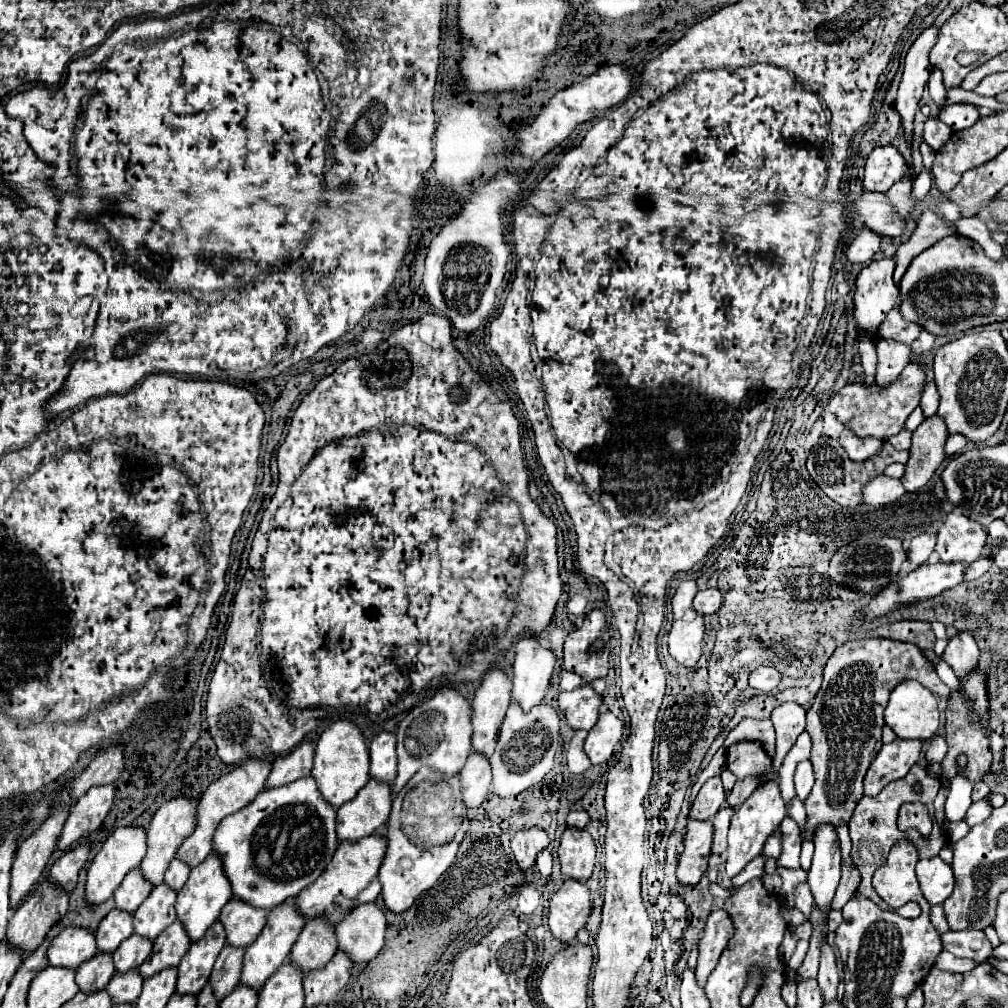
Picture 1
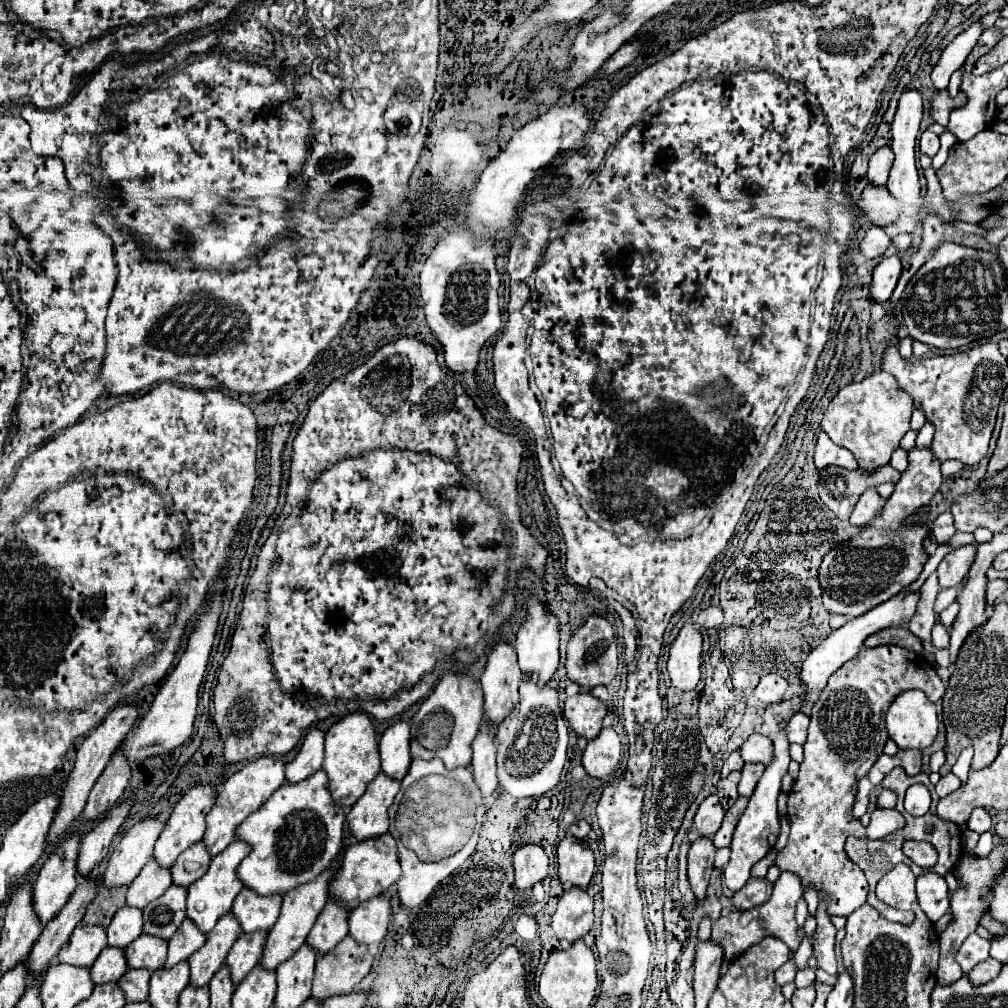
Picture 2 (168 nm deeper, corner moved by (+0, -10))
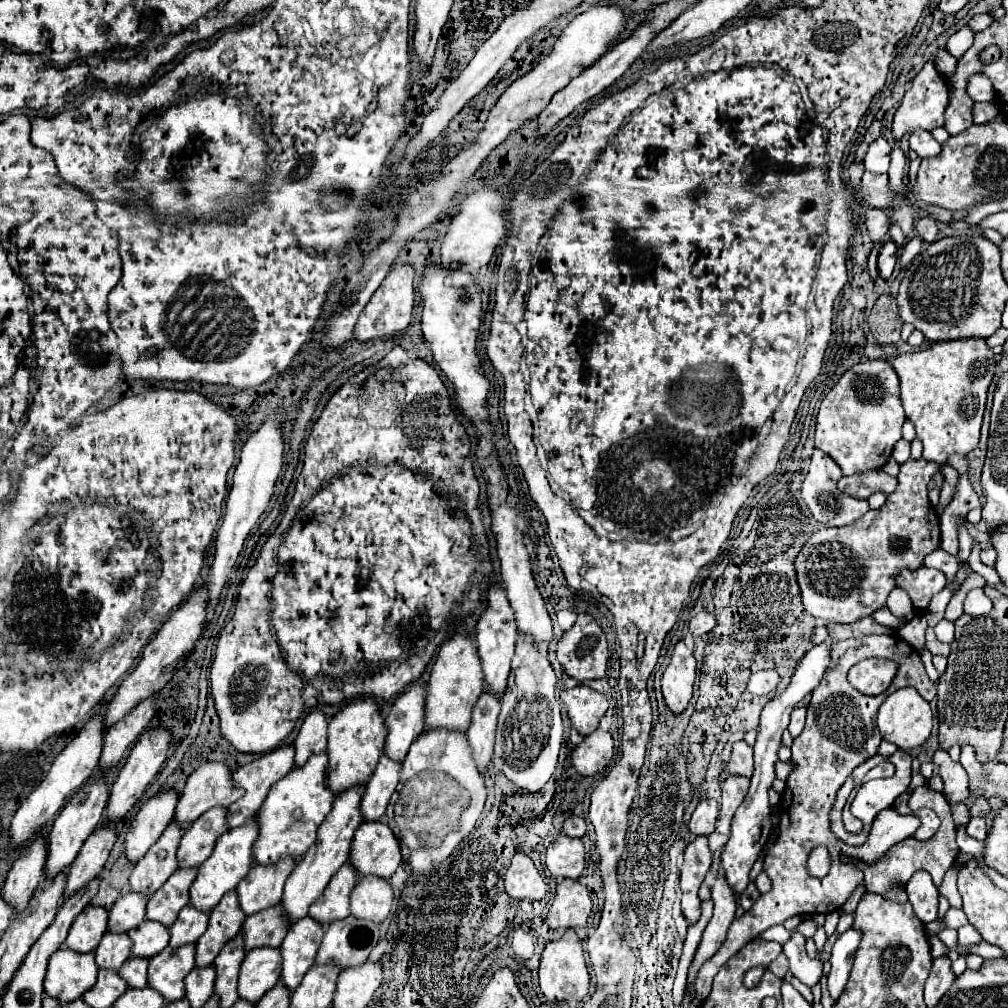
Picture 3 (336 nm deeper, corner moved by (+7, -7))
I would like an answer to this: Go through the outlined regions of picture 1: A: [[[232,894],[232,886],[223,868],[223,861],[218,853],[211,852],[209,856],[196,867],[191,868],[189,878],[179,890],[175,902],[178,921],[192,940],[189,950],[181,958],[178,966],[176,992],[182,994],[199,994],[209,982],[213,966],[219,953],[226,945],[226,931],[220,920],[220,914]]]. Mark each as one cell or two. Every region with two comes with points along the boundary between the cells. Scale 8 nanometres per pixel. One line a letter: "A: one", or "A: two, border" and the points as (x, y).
A: two, border (219, 920), (205, 932), (192, 942)

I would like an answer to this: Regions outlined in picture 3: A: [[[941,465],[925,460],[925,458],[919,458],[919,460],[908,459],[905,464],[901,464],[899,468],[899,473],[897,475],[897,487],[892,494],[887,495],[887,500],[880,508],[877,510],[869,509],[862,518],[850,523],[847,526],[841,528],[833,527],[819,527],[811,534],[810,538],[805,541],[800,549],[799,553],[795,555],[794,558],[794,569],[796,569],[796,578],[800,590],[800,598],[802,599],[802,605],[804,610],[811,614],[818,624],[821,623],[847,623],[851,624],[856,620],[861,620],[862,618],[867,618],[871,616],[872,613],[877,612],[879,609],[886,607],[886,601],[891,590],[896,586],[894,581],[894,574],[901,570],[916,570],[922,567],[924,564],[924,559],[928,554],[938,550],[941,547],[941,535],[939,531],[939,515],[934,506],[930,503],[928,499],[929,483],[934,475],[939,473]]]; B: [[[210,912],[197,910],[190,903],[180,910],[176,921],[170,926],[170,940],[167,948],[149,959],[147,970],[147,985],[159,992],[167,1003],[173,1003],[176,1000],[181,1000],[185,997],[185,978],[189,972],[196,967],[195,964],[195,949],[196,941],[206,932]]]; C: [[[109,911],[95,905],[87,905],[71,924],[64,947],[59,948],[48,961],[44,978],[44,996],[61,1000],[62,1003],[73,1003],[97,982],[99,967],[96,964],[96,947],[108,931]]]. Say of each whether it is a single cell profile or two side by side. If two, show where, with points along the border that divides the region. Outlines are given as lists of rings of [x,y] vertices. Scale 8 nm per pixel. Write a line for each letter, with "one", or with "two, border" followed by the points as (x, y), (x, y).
A: one
B: two, border (194, 943), (184, 943), (177, 947), (171, 947), (169, 944)
C: two, border (64, 946), (74, 951), (94, 951)

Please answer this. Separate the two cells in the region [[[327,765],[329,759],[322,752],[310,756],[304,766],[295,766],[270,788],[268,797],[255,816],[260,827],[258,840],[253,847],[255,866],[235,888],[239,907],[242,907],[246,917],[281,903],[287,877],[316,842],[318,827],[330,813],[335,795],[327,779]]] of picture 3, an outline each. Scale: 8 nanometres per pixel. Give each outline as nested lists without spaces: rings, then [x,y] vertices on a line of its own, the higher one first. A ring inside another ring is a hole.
[[[325,752],[310,756],[304,766],[295,766],[282,780],[270,788],[268,797],[264,800],[258,815],[260,833],[254,843],[253,859],[255,864],[275,864],[285,855],[301,859],[316,842],[318,827],[330,813],[334,793],[327,779],[329,759]]]
[[[285,855],[277,863],[269,864],[269,867],[255,864],[250,868],[250,872],[235,888],[239,907],[242,907],[246,917],[281,903],[287,877],[290,877],[298,862],[299,859]]]

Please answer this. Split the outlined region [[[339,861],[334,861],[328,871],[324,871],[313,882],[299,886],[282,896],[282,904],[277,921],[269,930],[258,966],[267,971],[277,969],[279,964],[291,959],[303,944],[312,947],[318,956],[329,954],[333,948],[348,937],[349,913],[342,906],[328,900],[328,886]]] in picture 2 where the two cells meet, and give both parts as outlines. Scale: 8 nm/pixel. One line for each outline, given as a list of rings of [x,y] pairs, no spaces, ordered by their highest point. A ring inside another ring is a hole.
[[[334,861],[328,871],[324,871],[313,882],[309,882],[304,886],[299,886],[296,890],[288,891],[288,894],[282,896],[282,904],[277,921],[269,930],[267,940],[263,948],[262,955],[259,959],[258,966],[261,966],[267,971],[277,969],[279,964],[284,963],[287,959],[291,959],[296,951],[303,944],[306,944],[306,939],[320,915],[323,907],[328,900],[328,886],[334,874],[334,868],[338,866],[339,861]]]
[[[328,901],[317,916],[306,944],[312,947],[318,956],[329,954],[342,939],[348,937],[348,919],[347,910],[335,902]]]

